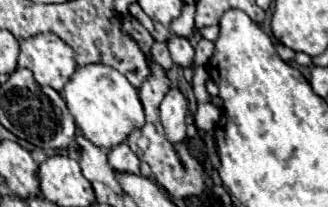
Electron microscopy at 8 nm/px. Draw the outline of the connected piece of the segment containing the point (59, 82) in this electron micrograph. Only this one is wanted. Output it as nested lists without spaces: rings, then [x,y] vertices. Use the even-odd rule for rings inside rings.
[[[40,33],[20,41],[18,67],[34,73],[40,85],[50,85],[58,93],[76,69],[74,51],[58,35]]]

